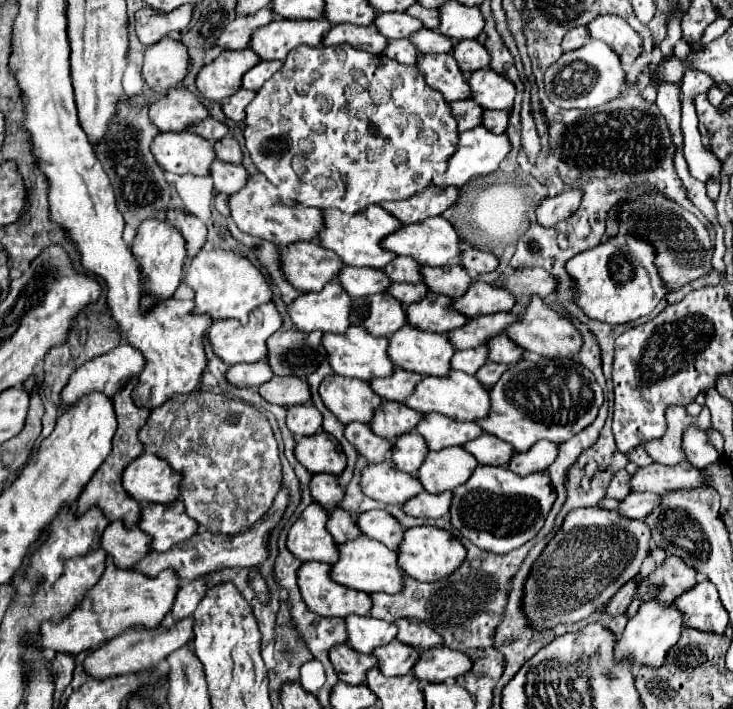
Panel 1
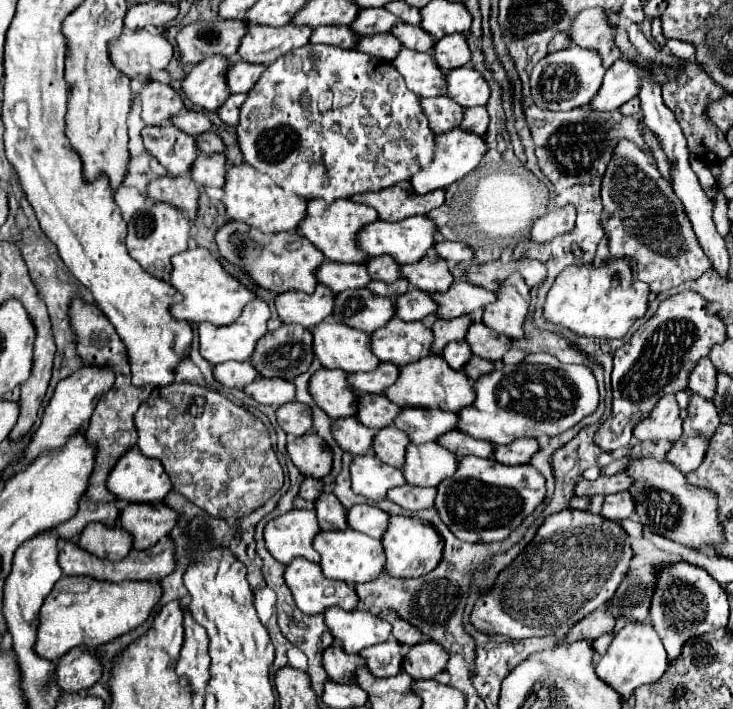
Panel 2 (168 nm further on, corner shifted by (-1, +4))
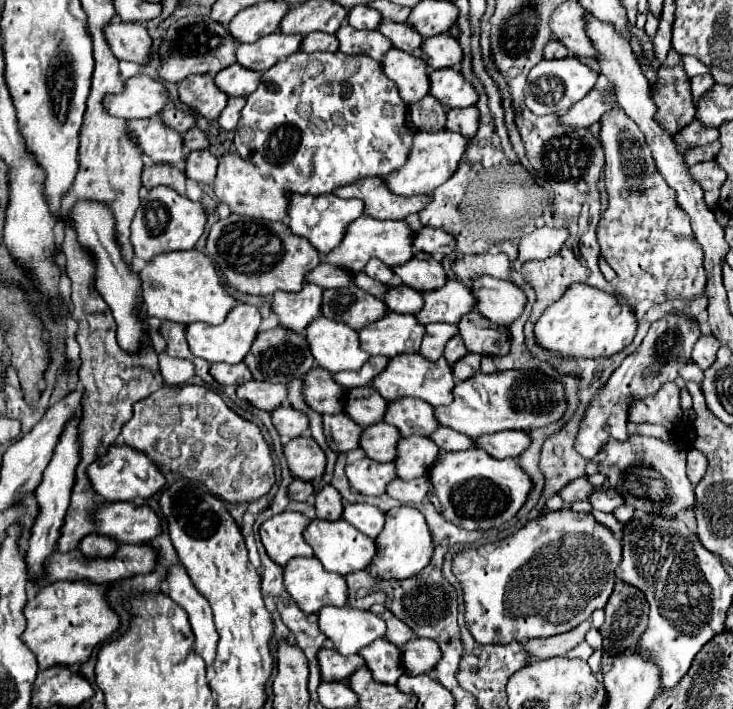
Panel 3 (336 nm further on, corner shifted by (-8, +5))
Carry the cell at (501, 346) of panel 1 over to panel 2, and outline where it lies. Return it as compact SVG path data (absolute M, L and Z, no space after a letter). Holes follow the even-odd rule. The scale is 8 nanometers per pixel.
M482 321L472 323L468 327L466 343L470 345L470 349L472 349L474 355L478 355L482 359L488 359L488 361L500 361L504 357L504 353L512 345L512 341L508 337L494 333Z

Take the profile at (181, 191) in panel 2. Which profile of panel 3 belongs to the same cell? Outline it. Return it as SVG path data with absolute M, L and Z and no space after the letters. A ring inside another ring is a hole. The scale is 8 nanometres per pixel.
M155 164L151 168L143 168L143 176L141 176L143 184L147 190L155 188L155 186L171 186L173 190L177 190L181 196L185 196L185 186L187 186L187 176L183 174L181 168L177 166L169 166L169 164Z

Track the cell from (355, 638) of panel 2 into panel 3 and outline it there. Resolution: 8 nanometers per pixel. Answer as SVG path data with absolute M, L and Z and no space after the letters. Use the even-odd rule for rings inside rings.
M325 606L319 612L319 628L345 656L357 654L373 640L383 638L387 630L383 618L371 610L357 610L351 606Z

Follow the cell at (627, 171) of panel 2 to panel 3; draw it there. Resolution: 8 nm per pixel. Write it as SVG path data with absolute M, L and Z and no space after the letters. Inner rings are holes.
M613 108L601 118L601 142L605 150L605 190L609 204L601 214L597 234L601 254L617 272L617 294L631 302L667 302L675 298L691 298L703 292L707 282L703 270L703 250L699 250L699 242L695 242L695 236L691 234L687 214L683 214L675 202L675 190L671 190L659 170L655 170L655 160L647 142L643 142L643 132L635 126L635 122L631 122L631 118L627 118L627 114L623 114L621 108Z

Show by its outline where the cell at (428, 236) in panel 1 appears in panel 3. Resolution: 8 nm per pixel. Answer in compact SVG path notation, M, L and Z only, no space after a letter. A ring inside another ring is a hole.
M361 216L347 226L343 242L329 256L325 256L323 262L331 262L331 264L343 266L353 272L361 272L371 258L379 258L387 266L399 266L403 262L409 262L409 258L413 258L415 234L417 232L403 220L399 222L397 220L375 220L371 216Z

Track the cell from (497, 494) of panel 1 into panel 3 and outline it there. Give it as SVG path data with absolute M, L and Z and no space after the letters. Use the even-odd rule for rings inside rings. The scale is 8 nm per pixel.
M479 448L441 452L431 468L429 480L431 488L427 500L443 518L465 530L493 530L503 526L525 506L533 490L533 480L519 470L517 460L497 460Z

